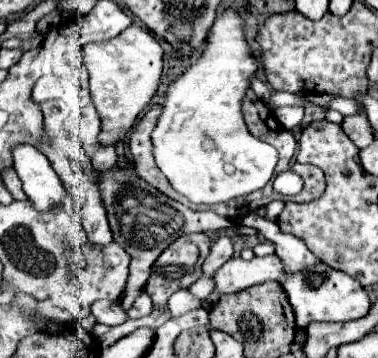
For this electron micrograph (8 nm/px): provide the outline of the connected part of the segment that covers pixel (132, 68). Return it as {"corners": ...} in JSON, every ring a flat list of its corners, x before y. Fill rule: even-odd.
{"corners":[[132,24,114,40,88,44,82,60,90,74,90,96,102,120,102,132,98,138,102,144,114,144,128,134,138,114,156,94,162,74,162,46,140,24]]}

